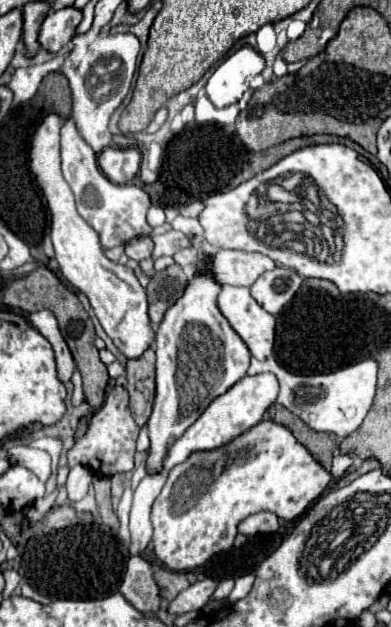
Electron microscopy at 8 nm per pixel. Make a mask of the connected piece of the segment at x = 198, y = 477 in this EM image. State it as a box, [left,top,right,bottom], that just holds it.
[151,420,331,572]

